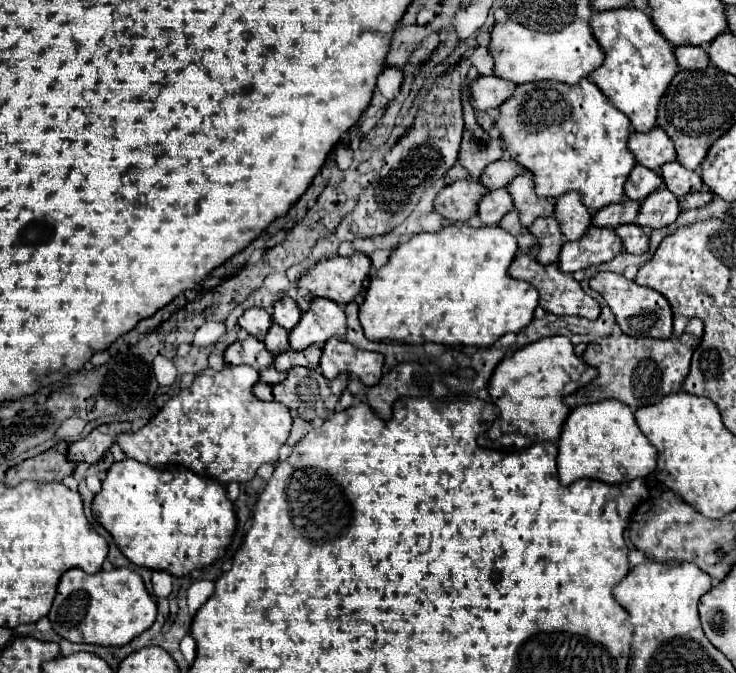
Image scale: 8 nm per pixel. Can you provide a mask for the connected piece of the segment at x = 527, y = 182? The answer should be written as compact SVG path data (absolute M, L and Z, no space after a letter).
M525 172L521 176L517 176L507 190L513 196L515 202L515 210L521 214L521 224L529 226L533 224L535 218L539 216L553 216L553 208L555 204L549 198L541 198L535 194L533 188L533 174Z

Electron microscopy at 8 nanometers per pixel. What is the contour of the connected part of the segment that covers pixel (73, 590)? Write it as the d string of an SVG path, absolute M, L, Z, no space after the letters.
M81 568L67 570L57 586L57 596L53 600L49 620L53 624L53 630L71 642L91 642L91 644L105 644L105 646L123 646L131 642L135 636L145 632L145 628L151 628L153 620L157 616L157 604L153 596L147 592L143 578L129 570L129 568L113 568L109 572L99 570L97 574L87 574Z

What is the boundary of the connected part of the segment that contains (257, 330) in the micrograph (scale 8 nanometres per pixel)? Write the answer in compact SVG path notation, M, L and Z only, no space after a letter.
M251 308L251 310L247 310L247 312L239 318L239 326L241 326L247 334L253 334L253 336L259 338L259 340L265 338L265 334L267 334L269 328L271 328L271 324L273 324L273 318L271 318L271 314L269 314L267 310L263 310L263 308Z

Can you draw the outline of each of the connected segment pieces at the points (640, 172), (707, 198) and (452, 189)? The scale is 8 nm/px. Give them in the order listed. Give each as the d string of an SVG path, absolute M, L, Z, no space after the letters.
M637 164L625 184L625 196L637 202L643 202L651 192L655 192L661 186L663 186L663 180L657 172Z
M703 186L699 192L693 192L693 194L683 196L683 198L679 200L679 204L681 204L681 208L689 210L689 208L701 208L701 206L707 206L711 200L713 200L711 190L709 190L707 186Z
M457 180L445 186L435 198L435 212L451 222L465 222L477 214L477 204L485 196L485 186L473 180Z

